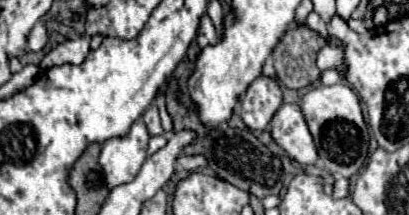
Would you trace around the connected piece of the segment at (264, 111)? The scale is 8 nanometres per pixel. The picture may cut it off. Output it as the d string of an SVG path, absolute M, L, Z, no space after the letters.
M259 76L251 82L247 92L243 94L239 114L247 128L263 132L281 104L283 104L281 86L269 76Z

